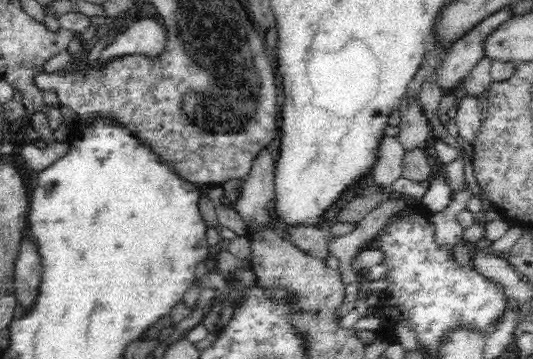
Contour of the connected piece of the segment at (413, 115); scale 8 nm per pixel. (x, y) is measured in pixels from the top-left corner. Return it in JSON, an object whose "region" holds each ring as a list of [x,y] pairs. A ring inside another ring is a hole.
{"region":[[[403,99],[399,114],[402,117],[402,124],[399,126],[400,134],[397,138],[404,148],[405,154],[410,154],[416,148],[423,147],[424,142],[430,136],[431,126],[418,102],[412,104],[412,106],[407,106],[406,100]]]}

